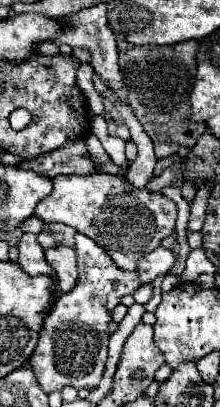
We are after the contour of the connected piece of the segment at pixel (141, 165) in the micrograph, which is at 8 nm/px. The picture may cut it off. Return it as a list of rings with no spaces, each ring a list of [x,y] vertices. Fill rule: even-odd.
[[[106,88],[104,98],[108,98],[114,104],[114,108],[120,112],[120,116],[124,120],[124,126],[128,126],[128,130],[132,134],[132,142],[138,146],[138,158],[130,164],[126,180],[132,186],[144,188],[146,182],[150,180],[150,176],[154,172],[154,164],[156,164],[156,156],[154,156],[154,150],[152,150],[152,140],[148,138],[148,134],[144,132],[144,128],[138,124],[132,106],[128,106],[122,100],[118,100],[112,88]]]

